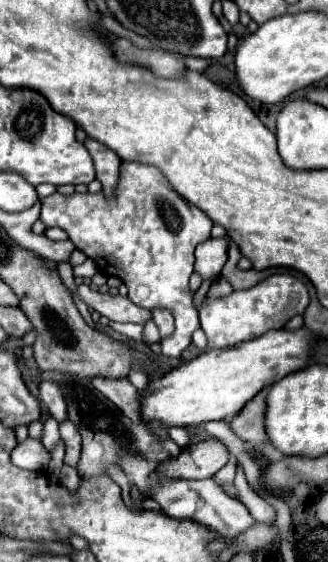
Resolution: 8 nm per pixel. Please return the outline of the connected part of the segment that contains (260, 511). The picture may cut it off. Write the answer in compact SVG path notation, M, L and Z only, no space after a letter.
M237 463L237 473L235 473L235 487L237 487L237 497L247 505L249 513L255 517L255 521L261 523L275 523L275 509L271 505L267 505L245 481L245 473L241 463Z

